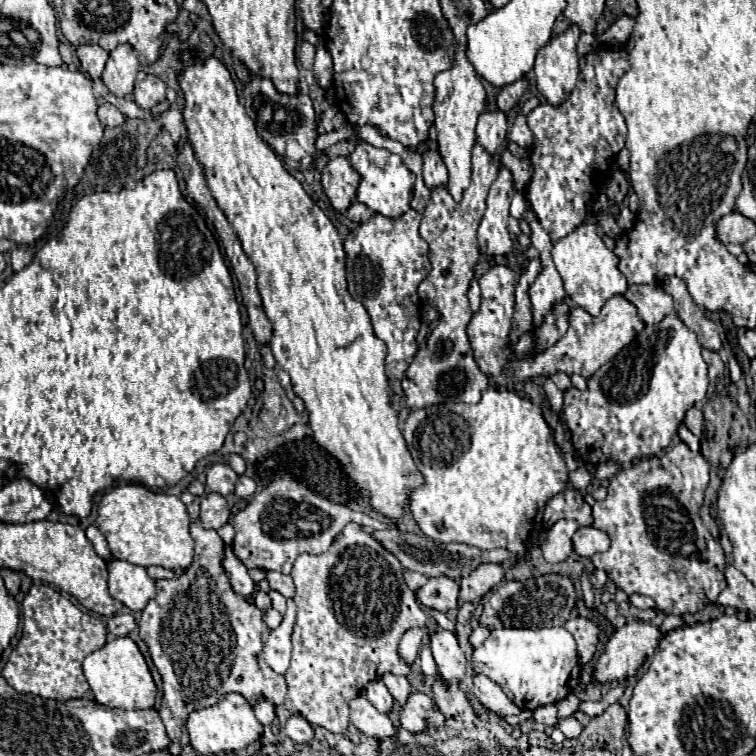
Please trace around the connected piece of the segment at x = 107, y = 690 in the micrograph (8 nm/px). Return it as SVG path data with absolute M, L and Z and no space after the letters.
M126 636L116 638L106 646L102 646L100 650L88 654L84 658L84 676L90 684L94 700L102 706L122 708L122 710L146 710L154 706L156 684L152 680L152 674L138 646Z

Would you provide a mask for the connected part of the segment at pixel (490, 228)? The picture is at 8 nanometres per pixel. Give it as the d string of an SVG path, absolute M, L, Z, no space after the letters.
M502 168L498 180L492 184L486 212L478 228L478 248L482 256L500 258L512 250L512 238L508 232L508 208L514 196L512 174L508 168Z

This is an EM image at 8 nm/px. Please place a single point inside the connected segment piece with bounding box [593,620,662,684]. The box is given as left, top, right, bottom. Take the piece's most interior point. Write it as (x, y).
(626, 650)

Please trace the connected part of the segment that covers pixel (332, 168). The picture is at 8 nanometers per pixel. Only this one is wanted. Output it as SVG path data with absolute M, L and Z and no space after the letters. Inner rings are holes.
M332 158L322 170L322 188L330 198L330 204L338 212L346 212L352 200L356 198L356 188L360 174L350 166L348 158Z

